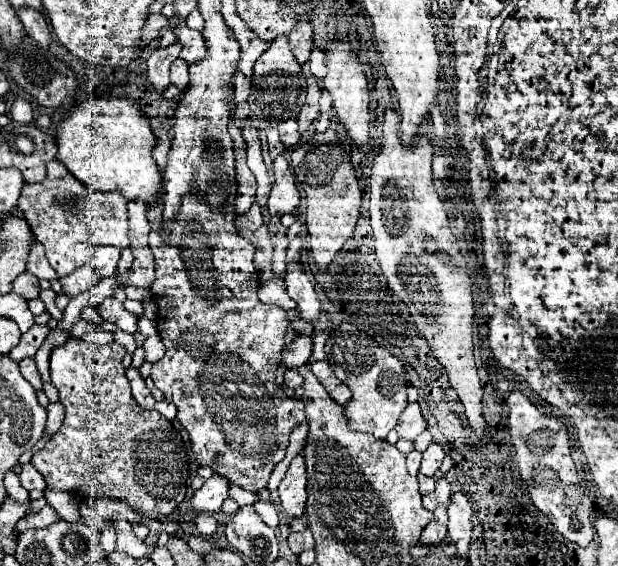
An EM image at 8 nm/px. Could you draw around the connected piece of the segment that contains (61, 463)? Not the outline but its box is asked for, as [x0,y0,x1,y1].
[31,338,189,518]

